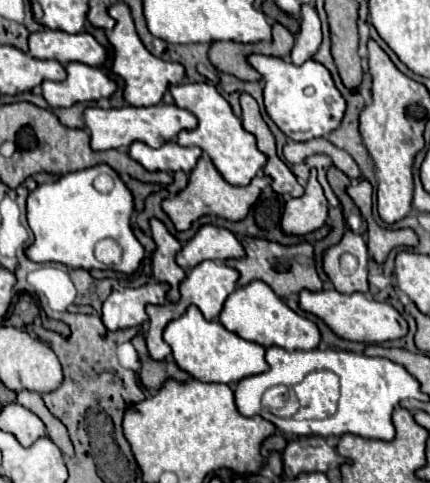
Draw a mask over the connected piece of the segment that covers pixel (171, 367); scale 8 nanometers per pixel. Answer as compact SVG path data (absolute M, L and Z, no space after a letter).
M138 334L132 338L132 344L134 348L138 350L140 354L140 362L142 362L142 370L140 370L140 382L146 386L146 388L160 388L166 380L174 378L178 382L186 382L190 378L188 372L180 370L178 364L174 362L172 356L168 356L166 360L152 360L148 350L146 350L146 342L144 342L144 336Z

